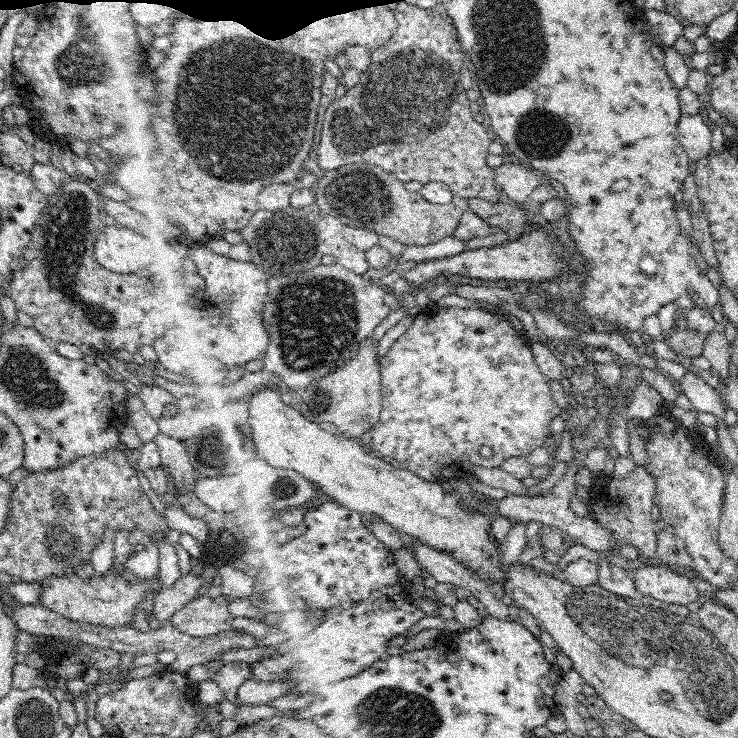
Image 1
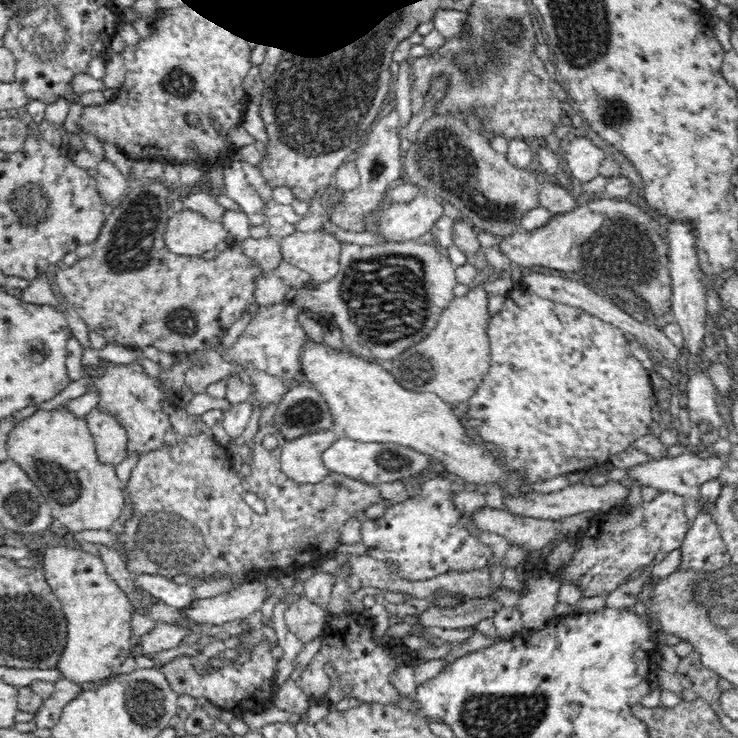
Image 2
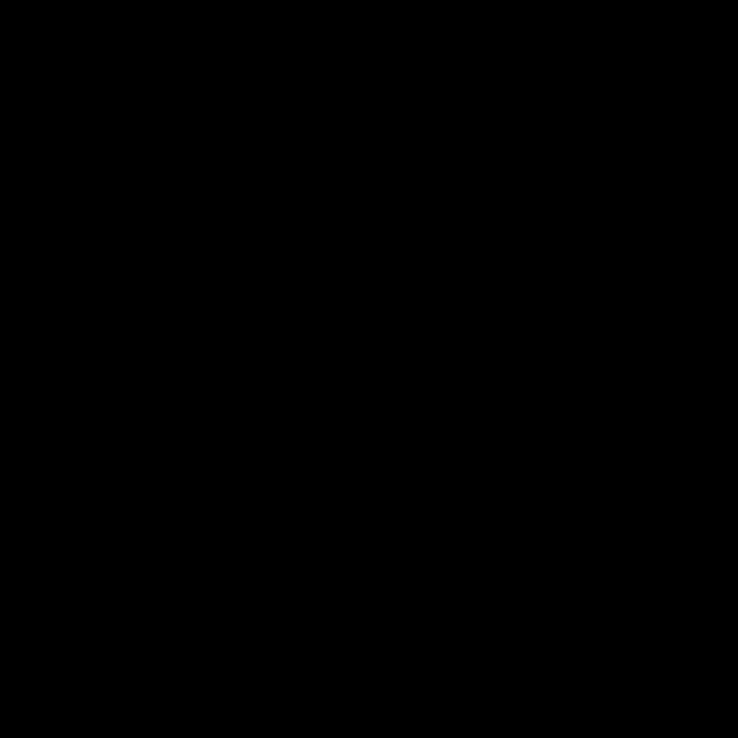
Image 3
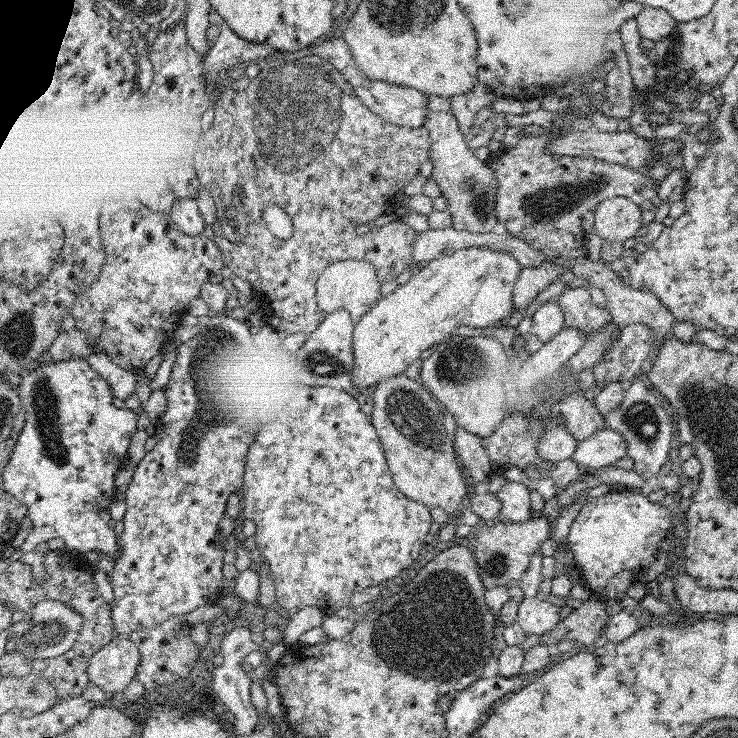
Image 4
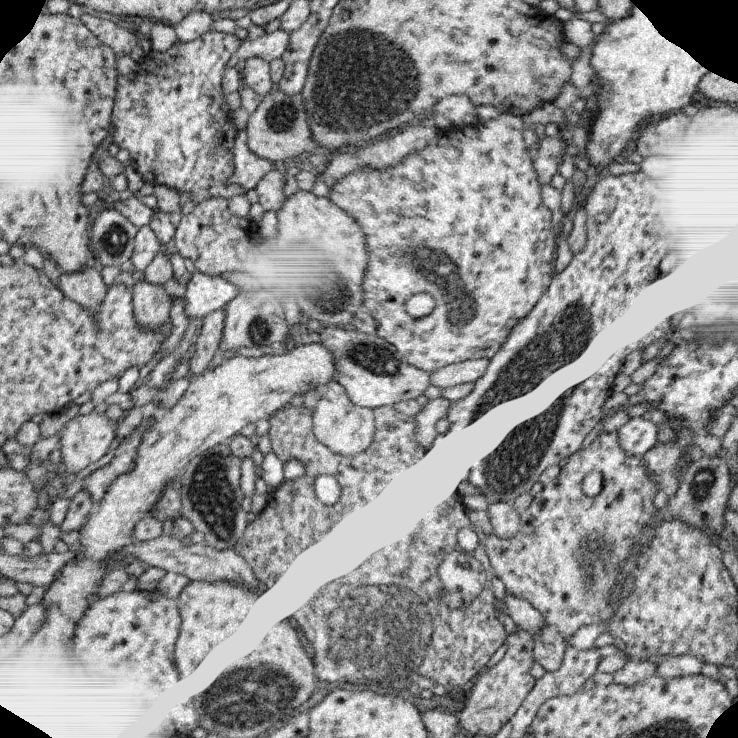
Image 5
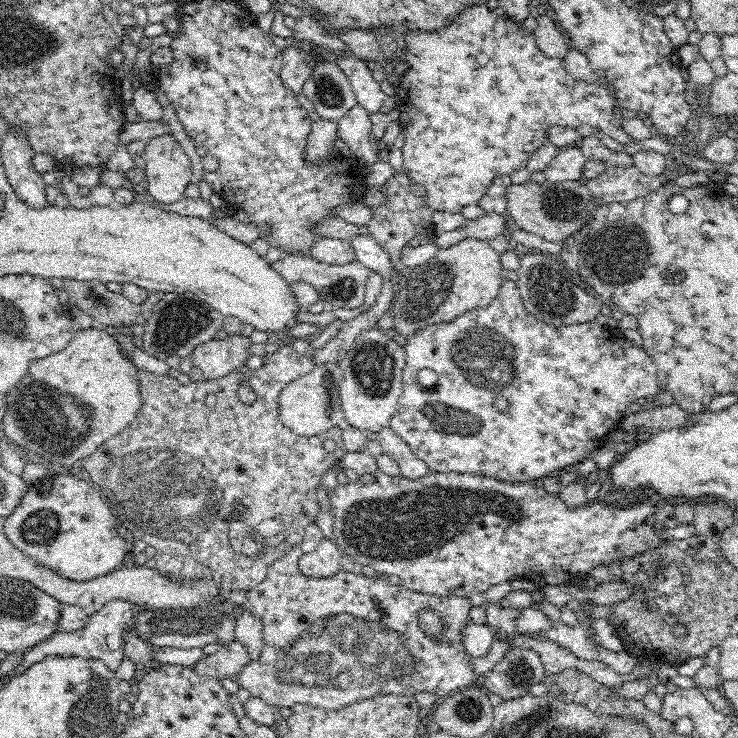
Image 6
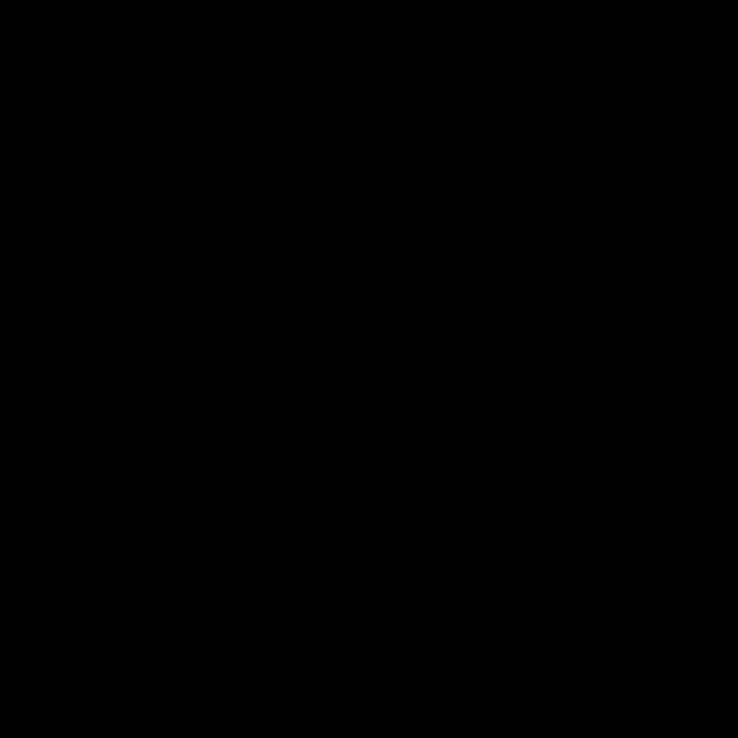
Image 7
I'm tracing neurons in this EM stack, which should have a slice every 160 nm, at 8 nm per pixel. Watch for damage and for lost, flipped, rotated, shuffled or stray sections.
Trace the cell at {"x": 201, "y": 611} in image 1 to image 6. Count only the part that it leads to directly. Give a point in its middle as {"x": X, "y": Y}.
{"x": 230, "y": 661}

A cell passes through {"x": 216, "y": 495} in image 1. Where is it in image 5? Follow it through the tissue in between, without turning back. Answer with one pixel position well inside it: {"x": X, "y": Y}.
{"x": 345, "y": 426}

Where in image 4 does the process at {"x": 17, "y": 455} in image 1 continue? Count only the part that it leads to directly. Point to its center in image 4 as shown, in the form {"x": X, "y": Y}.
{"x": 468, "y": 183}

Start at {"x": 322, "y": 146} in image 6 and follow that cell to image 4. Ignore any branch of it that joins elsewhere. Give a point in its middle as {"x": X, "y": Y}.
{"x": 578, "y": 311}

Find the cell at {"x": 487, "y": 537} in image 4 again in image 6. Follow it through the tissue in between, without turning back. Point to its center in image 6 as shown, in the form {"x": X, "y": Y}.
{"x": 556, "y": 212}

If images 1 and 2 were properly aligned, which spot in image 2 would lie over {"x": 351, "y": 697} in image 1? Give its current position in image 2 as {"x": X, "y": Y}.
{"x": 443, "y": 697}

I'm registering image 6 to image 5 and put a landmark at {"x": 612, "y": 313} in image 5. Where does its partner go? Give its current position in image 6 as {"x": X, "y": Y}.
{"x": 537, "y": 555}

